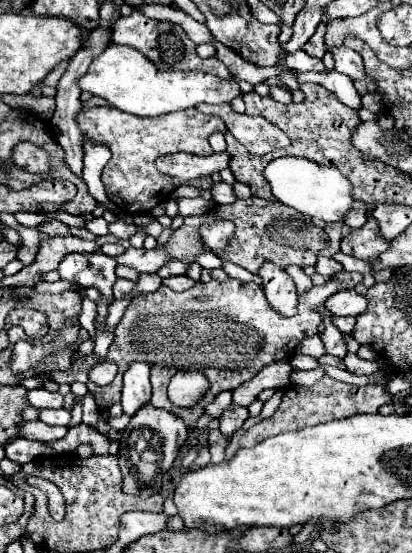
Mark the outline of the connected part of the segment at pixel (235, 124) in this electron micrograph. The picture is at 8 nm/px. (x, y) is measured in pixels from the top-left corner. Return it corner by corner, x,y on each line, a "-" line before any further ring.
228,103
222,105
198,105
196,107
202,113
212,113
220,117
226,123
226,129
252,153
252,155
264,155
274,149
286,149
290,145
288,135
280,131
276,125
268,123
262,117
248,117
234,113

